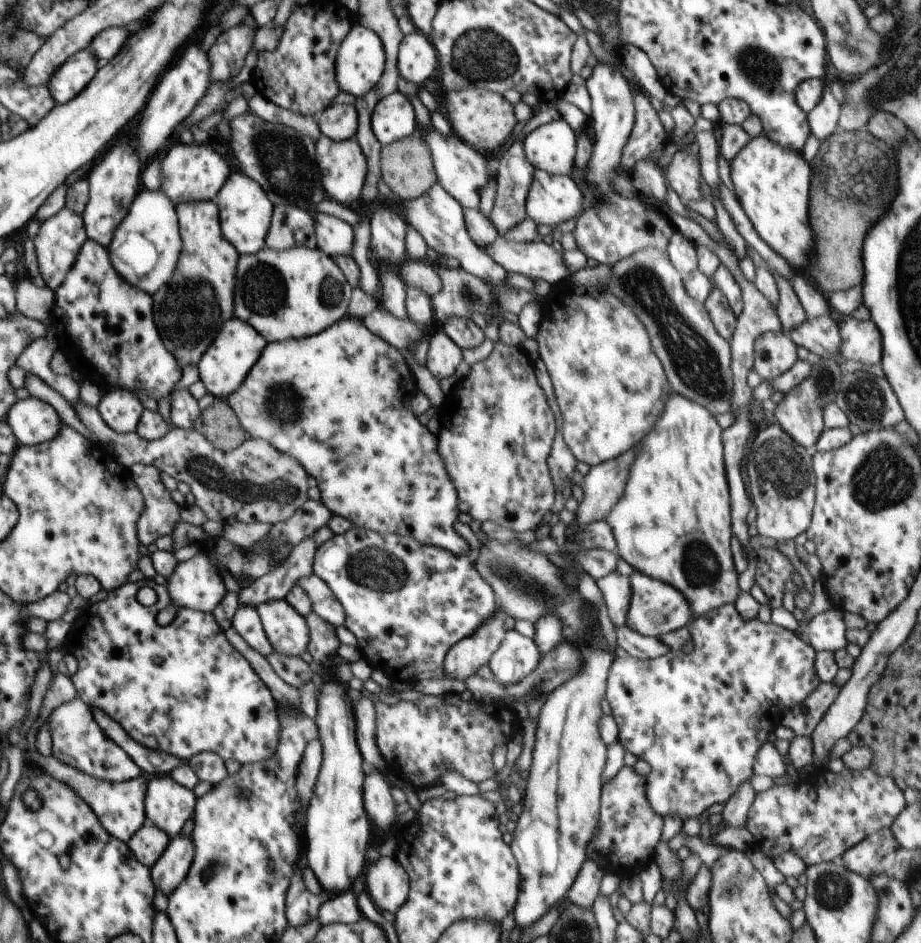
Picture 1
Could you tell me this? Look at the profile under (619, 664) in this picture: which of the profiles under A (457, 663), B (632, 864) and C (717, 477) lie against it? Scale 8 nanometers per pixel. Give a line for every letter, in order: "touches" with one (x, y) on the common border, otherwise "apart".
A: apart
B: touches (649, 800)
C: touches (712, 609)

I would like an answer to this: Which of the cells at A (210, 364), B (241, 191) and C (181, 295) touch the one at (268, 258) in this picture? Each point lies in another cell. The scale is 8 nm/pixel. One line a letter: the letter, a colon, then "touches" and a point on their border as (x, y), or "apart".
A: touches (252, 326)
B: touches (252, 253)
C: touches (234, 284)

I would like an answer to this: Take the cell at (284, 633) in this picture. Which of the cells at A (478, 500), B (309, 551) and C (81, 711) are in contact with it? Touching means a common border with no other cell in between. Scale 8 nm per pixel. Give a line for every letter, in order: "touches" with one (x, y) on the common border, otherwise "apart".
A: apart
B: touches (269, 601)
C: apart

